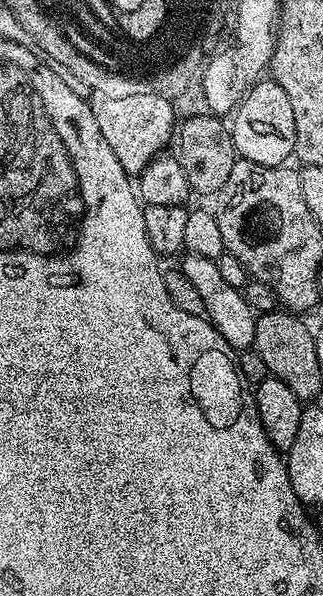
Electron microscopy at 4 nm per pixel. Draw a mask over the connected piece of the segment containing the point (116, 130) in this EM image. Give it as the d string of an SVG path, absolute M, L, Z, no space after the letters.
M103 95L91 97L89 103L90 110L96 116L96 125L104 140L108 140L108 148L116 152L116 160L120 160L127 174L141 175L144 167L162 154L158 146L165 142L170 127L169 106L162 99L122 97L121 101L111 101Z

